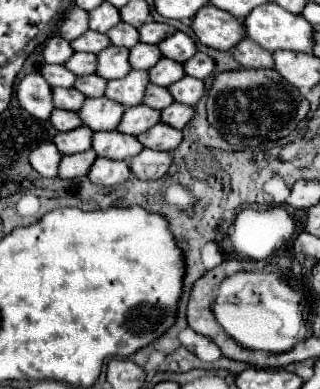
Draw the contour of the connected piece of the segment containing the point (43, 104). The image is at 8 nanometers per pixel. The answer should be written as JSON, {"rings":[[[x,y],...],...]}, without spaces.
{"rings":[[[33,72],[21,78],[17,84],[17,102],[23,110],[27,110],[37,120],[47,120],[53,112],[51,102],[51,86],[41,78],[41,74]]]}

